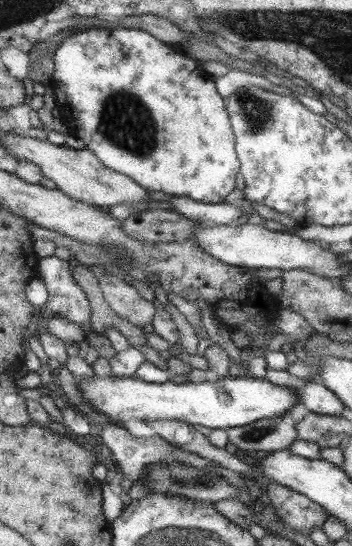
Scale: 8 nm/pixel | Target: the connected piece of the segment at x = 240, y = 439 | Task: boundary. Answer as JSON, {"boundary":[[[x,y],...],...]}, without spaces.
{"boundary":[[[289,410],[279,417],[257,420],[245,426],[225,429],[228,442],[242,452],[271,453],[293,446],[297,424]]]}

